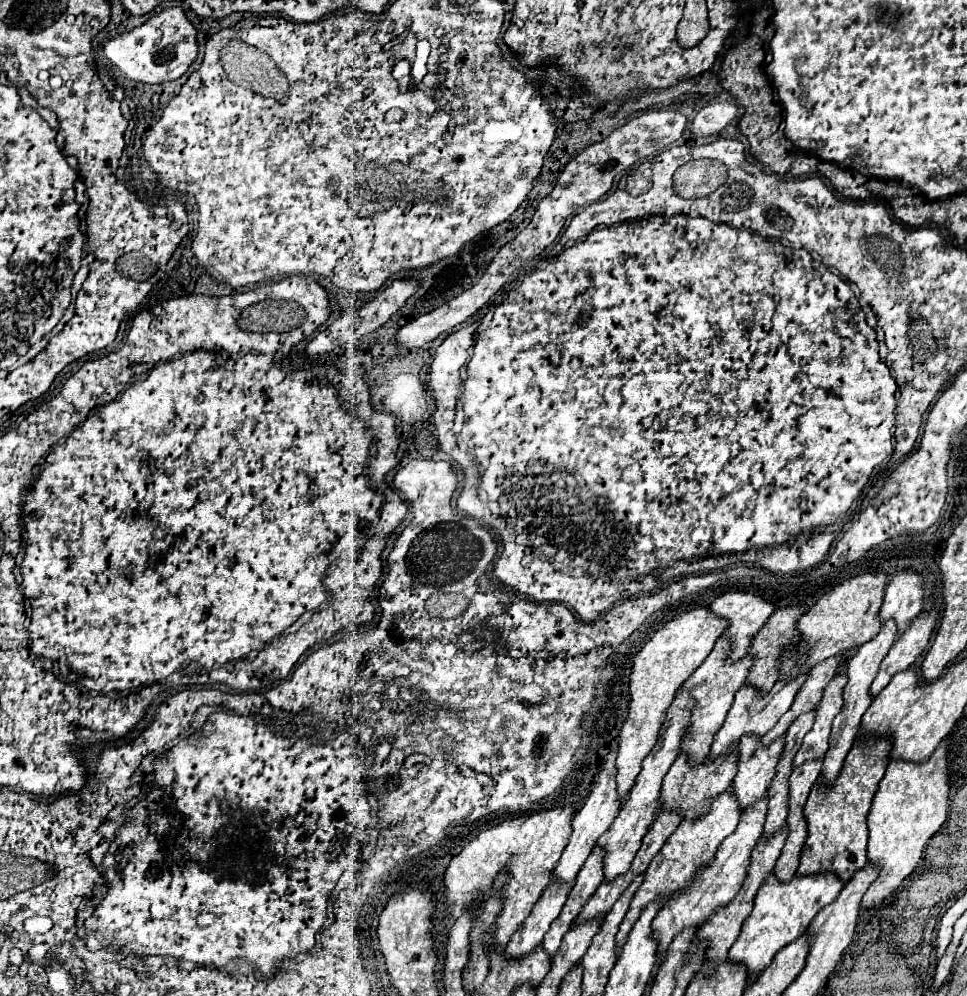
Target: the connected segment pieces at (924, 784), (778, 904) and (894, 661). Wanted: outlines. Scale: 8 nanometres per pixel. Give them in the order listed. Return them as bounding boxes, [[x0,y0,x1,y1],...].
[[861,741,949,909],[729,875,843,979],[869,609,937,697]]

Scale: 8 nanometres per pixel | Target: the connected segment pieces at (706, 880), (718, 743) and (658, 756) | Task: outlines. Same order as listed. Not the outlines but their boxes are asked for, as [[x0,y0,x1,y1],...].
[[651,801,767,961],[707,675,805,763],[597,689,693,883]]

